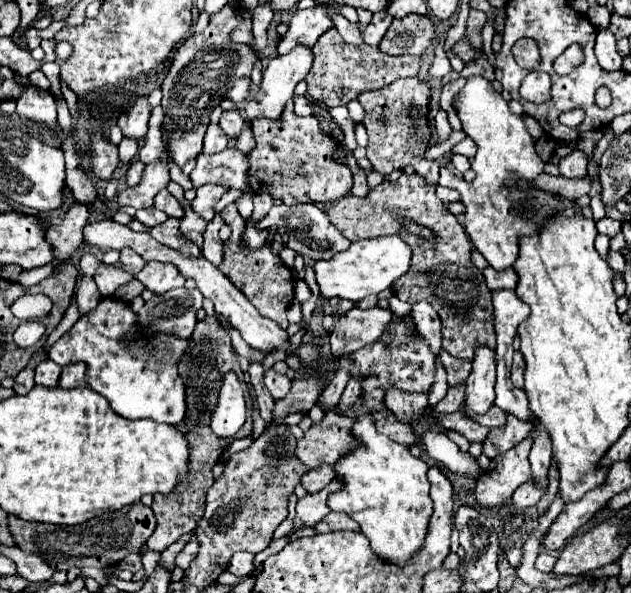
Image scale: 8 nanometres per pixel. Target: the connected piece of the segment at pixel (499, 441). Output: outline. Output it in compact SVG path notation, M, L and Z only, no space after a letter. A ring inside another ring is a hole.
M505 413L507 421L501 427L493 427L483 443L483 453L489 459L495 459L499 453L505 453L509 449L513 449L519 441L525 439L525 435L531 431L533 423L525 421L525 419L517 419L515 415Z

